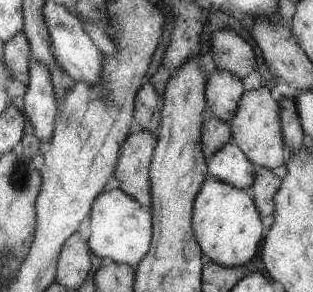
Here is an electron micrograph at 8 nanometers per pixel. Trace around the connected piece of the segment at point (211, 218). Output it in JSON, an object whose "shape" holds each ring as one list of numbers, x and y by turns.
{"shape":[[213,176,203,183,195,199,195,238,199,239,204,255,222,267,245,267,258,253,258,245,264,235,264,227,254,205,243,189,236,189,232,184,224,183]]}

